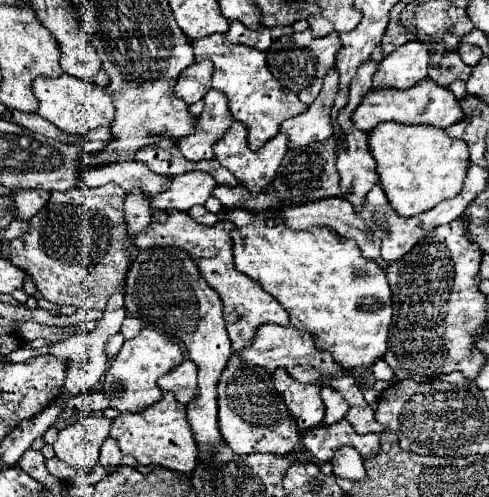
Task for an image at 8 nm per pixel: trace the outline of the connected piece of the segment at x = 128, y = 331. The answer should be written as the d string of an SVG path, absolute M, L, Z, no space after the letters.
M126 318L124 320L124 324L122 324L122 336L124 338L134 338L134 336L138 336L138 332L142 330L142 324L140 324L140 320L138 318Z

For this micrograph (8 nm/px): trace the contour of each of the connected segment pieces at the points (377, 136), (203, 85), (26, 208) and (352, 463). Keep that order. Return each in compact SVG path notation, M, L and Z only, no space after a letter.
M382 122L368 134L368 148L378 164L380 184L384 188L388 202L392 204L392 208L396 208L400 216L406 218L426 212L442 200L458 196L468 170L468 152L464 148L464 142L446 136L444 130L438 130L434 126L402 126L396 122Z
M202 60L202 62L194 62L192 66L188 66L178 82L176 82L176 96L182 98L186 104L194 104L198 100L202 100L206 96L206 92L212 88L212 62L210 60Z
M32 188L32 190L24 190L24 192L16 192L12 200L14 200L14 218L30 220L50 200L50 192L40 192L40 190Z
M342 446L336 450L336 454L332 458L332 468L334 468L336 476L350 478L350 480L362 480L362 476L366 474L360 452L350 446Z

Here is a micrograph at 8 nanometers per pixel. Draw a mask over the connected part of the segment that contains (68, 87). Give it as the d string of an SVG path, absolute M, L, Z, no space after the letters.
M62 74L60 78L36 78L32 92L38 100L38 114L66 134L86 136L98 126L110 126L116 114L112 98L102 86L70 74Z

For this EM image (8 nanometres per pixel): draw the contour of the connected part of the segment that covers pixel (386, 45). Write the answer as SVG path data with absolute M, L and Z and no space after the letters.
M398 4L390 10L390 24L384 32L384 38L380 42L380 46L372 52L372 60L380 62L384 56L388 56L392 50L396 50L398 46L414 40L414 32L410 32L402 22L400 22L400 12L404 10L404 4Z

